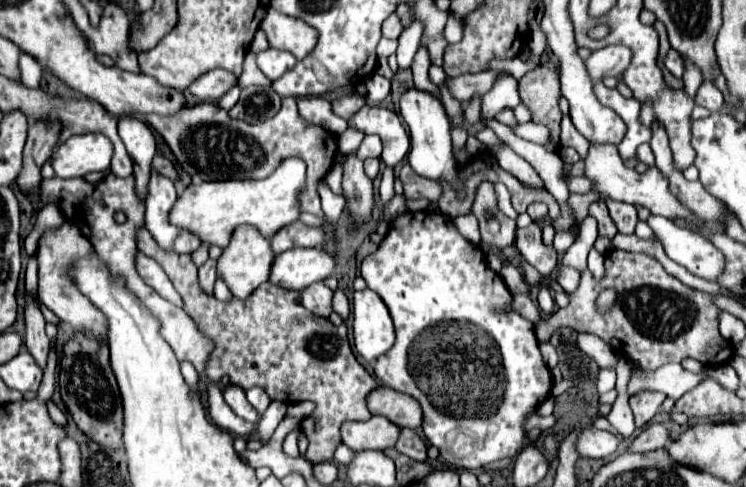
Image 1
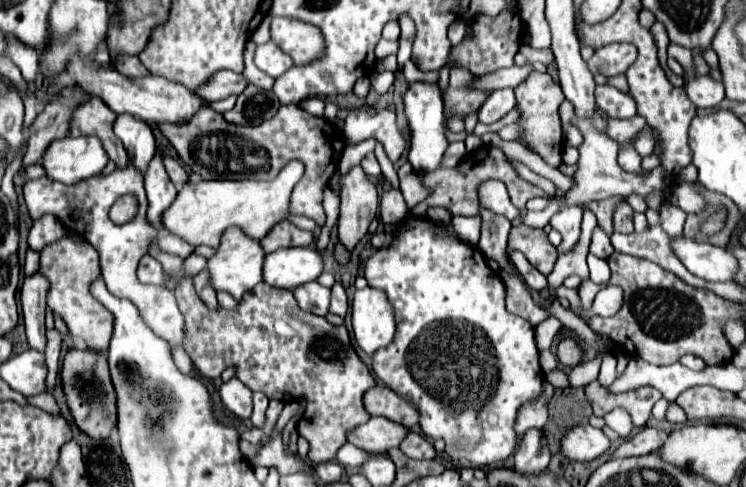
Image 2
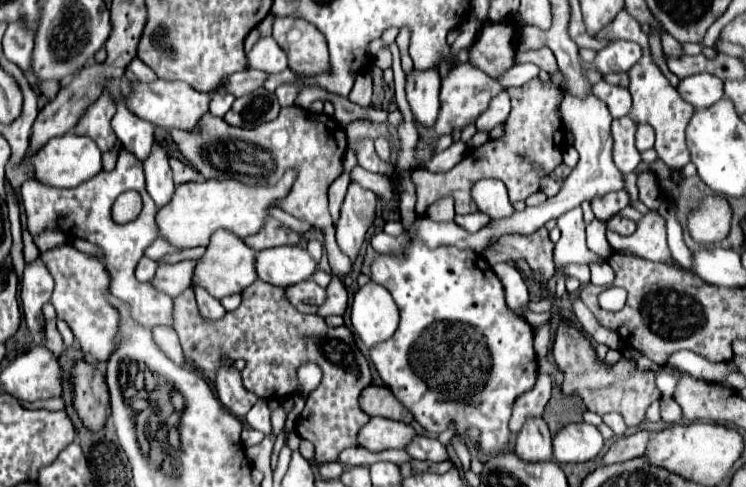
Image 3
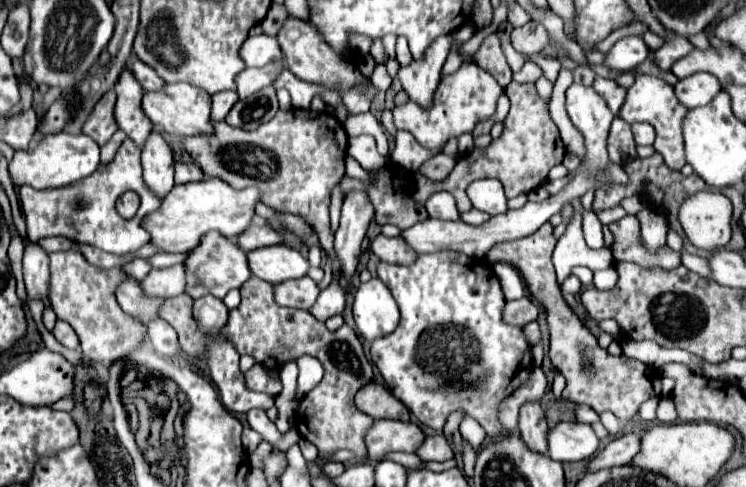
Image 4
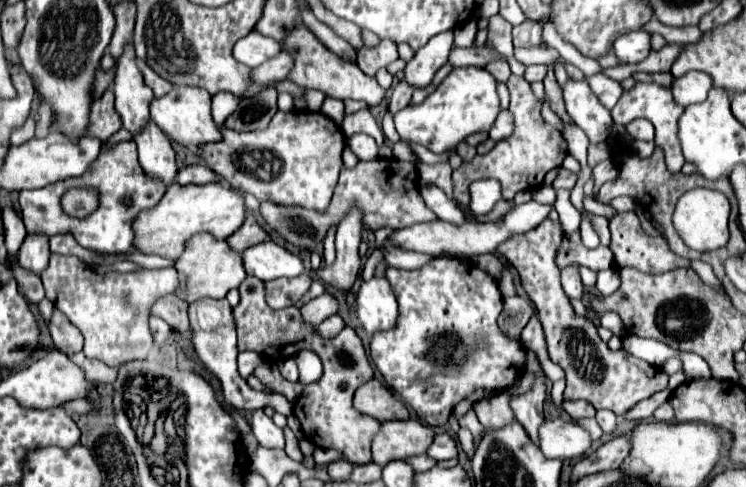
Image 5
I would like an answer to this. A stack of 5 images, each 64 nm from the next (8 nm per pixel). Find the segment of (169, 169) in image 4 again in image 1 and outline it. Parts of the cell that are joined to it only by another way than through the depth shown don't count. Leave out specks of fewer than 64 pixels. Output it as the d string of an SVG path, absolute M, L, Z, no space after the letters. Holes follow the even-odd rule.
M152 170L146 194L146 228L164 250L170 250L174 238L180 234L180 230L168 222L168 212L176 198L174 182Z

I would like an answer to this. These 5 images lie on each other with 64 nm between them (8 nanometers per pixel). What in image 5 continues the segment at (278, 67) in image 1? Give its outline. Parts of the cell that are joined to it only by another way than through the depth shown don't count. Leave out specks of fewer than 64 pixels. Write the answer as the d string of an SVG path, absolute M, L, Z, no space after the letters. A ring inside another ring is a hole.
M250 32L248 36L240 38L232 48L234 58L250 68L264 64L266 60L274 58L278 52L280 52L280 44L258 32Z

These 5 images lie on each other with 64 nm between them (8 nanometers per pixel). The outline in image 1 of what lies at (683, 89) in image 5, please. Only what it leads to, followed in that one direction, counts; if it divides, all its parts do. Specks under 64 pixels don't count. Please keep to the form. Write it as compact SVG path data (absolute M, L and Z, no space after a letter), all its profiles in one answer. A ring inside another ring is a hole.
M706 80L700 84L696 96L694 96L694 102L698 106L704 106L708 108L710 112L720 112L722 110L722 104L724 104L724 96L722 92L716 88L716 84L706 84Z

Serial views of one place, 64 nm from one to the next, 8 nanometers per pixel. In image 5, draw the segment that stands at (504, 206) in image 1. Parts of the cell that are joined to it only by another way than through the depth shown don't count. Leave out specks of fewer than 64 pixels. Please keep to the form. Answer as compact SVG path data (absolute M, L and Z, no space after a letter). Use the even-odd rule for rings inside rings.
M478 180L470 186L470 210L476 214L476 216L482 216L482 214L488 214L494 204L502 198L500 196L500 184L496 180Z

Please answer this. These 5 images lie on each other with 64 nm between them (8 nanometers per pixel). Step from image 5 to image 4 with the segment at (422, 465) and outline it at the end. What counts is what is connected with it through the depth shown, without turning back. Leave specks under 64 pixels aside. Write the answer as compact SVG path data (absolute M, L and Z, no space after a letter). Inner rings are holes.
M392 452L392 454L386 456L386 460L394 460L394 462L402 464L402 466L406 466L406 468L414 468L414 470L420 468L420 466L424 464L420 456L416 456L416 454L402 454L402 452Z

